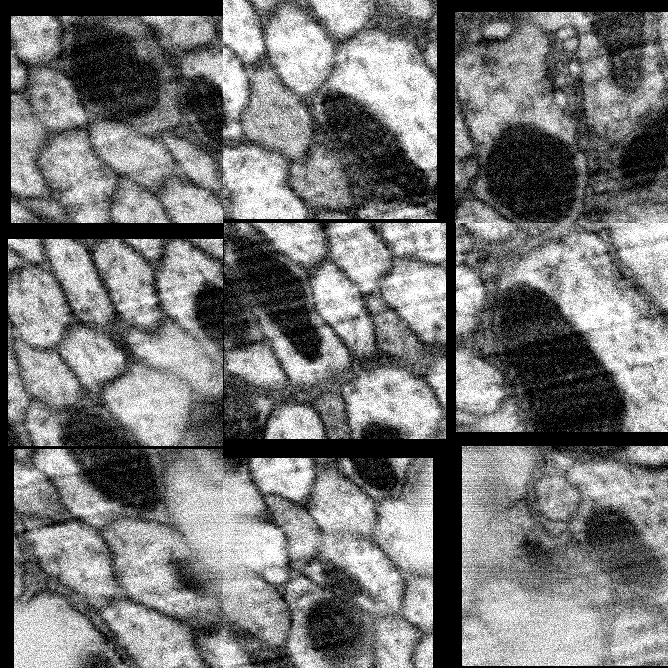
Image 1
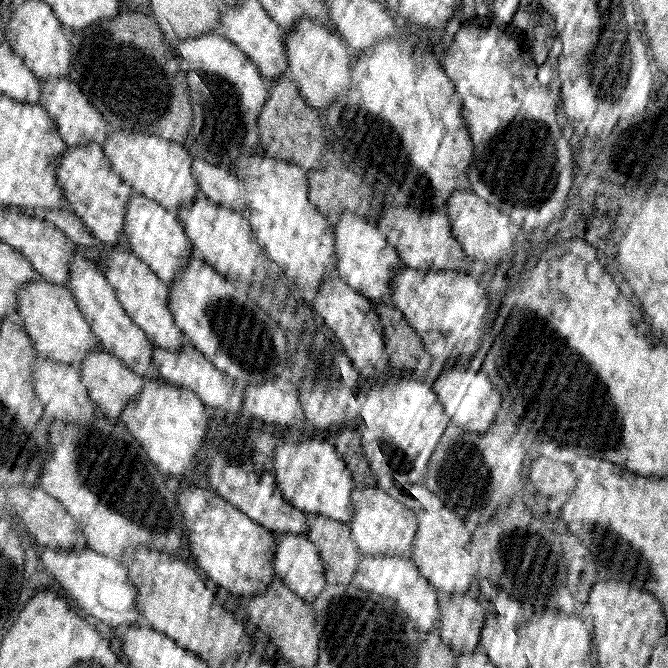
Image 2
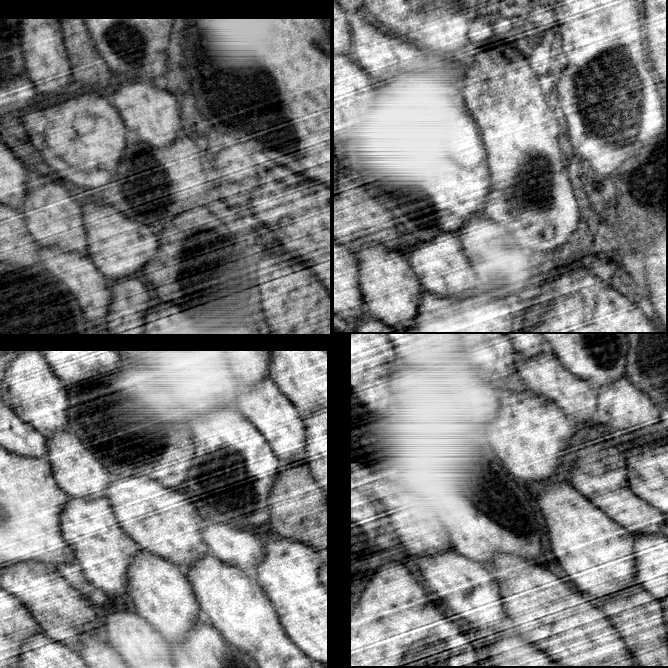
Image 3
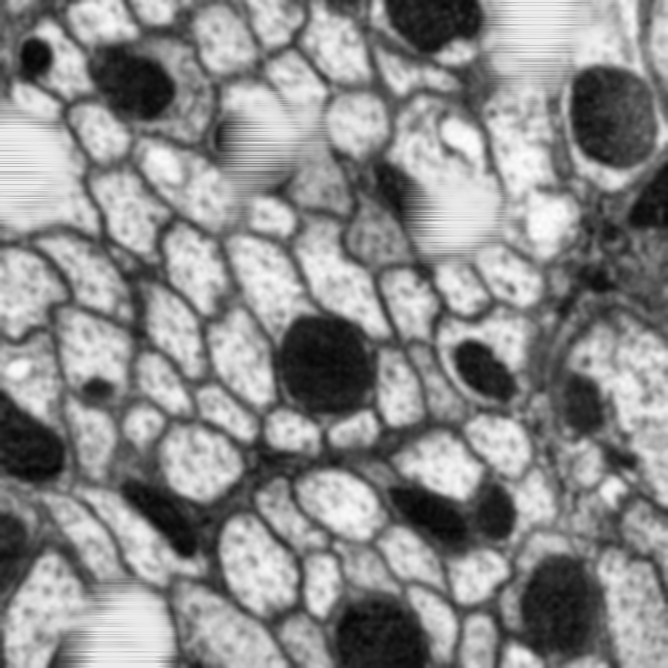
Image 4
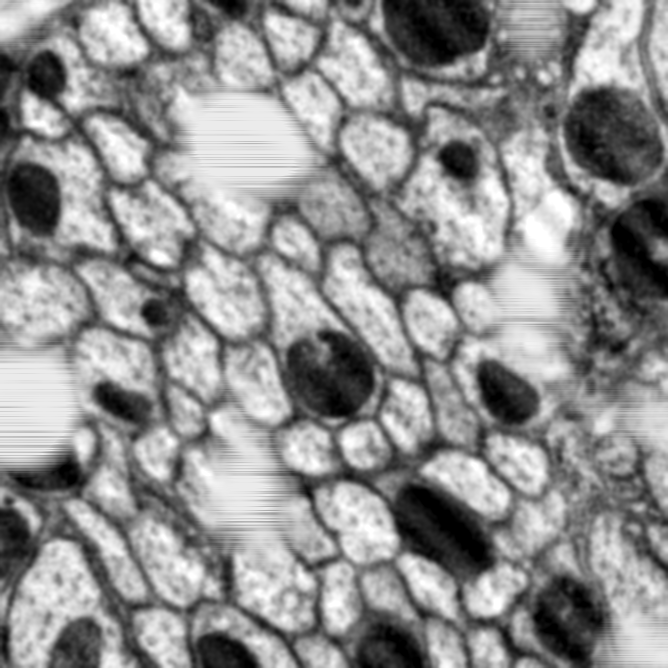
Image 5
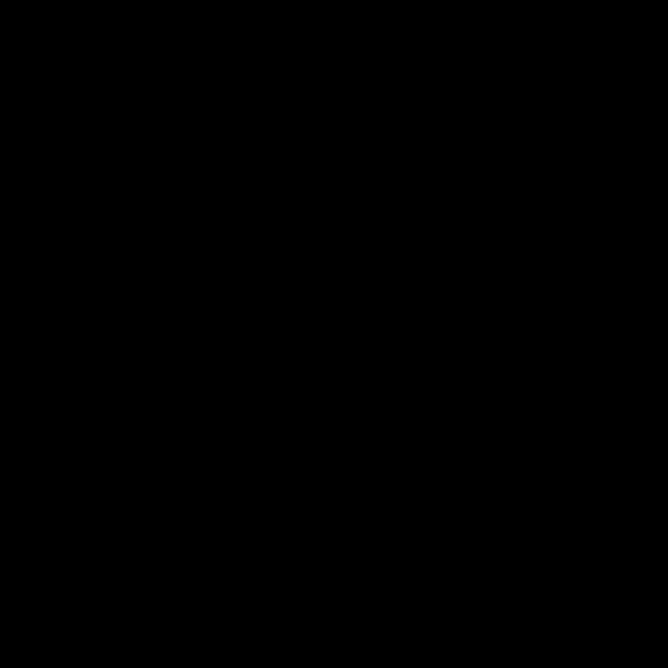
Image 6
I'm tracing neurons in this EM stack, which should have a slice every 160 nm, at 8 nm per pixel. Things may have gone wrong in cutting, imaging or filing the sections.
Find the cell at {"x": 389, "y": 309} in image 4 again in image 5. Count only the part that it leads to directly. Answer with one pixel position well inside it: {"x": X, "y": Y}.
{"x": 432, "y": 325}

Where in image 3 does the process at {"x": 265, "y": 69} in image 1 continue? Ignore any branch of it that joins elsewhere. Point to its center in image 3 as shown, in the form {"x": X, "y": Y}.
{"x": 300, "y": 512}

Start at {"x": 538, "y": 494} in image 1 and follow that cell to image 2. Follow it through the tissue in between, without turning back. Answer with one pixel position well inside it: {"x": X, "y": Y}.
{"x": 549, "y": 478}

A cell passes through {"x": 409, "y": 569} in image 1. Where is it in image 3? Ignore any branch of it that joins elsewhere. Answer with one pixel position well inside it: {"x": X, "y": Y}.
{"x": 119, "y": 248}

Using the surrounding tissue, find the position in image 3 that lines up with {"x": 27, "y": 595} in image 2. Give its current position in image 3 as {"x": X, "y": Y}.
{"x": 370, "y": 580}

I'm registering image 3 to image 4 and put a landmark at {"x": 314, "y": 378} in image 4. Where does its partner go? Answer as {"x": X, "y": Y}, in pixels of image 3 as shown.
{"x": 664, "y": 375}

